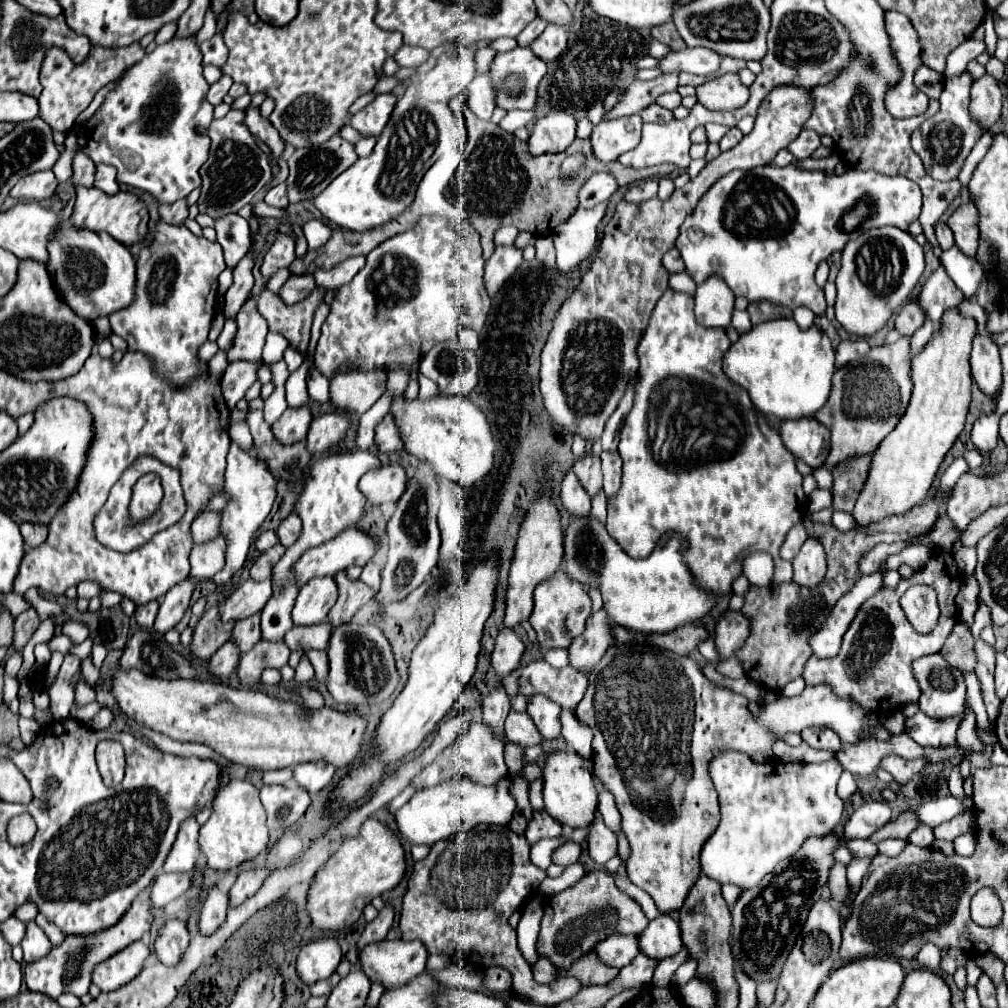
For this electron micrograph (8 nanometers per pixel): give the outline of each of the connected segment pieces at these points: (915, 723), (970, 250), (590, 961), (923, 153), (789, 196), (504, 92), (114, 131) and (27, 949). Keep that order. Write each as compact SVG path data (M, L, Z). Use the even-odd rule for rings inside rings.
M965 710L959 716L953 716L951 720L931 720L927 714L917 712L913 718L907 720L905 732L921 746L925 748L945 748L945 746L957 746L955 734L959 724L965 718Z
M973 202L961 204L947 220L949 228L955 234L955 246L967 254L975 256L977 240L979 240L979 212Z
M595 950L587 952L587 956L581 956L579 960L575 960L575 964L571 964L571 968L567 972L563 970L557 970L557 976L575 976L583 982L583 986L589 986L589 984L607 984L609 980L615 978L619 970L617 968L611 968L607 964L603 964L599 960L599 956L595 954Z
M963 72L959 76L947 78L943 82L943 92L939 96L939 112L931 118L927 118L911 136L911 146L917 152L917 156L923 160L923 166L927 170L929 176L933 176L935 180L953 180L959 176L961 166L965 162L965 158L969 156L971 148L975 146L975 142L979 140L981 128L977 122L973 122L971 114L969 114L969 90L971 90L973 78Z
M767 164L751 170L733 170L727 176L721 176L685 218L677 240L677 250L681 252L687 274L697 284L707 280L707 276L717 274L729 284L735 296L743 296L749 302L769 300L791 310L805 306L819 316L825 312L825 296L815 284L813 274L821 260L827 260L835 250L843 250L847 240L853 238L853 234L843 230L843 216L851 212L859 200L871 202L871 216L859 230L881 226L909 230L909 224L915 222L921 212L921 190L915 182L903 176L883 176L875 170L847 170L841 176L827 176L823 172L799 170L793 164L785 168Z
M515 48L503 54L497 54L493 64L491 64L491 80L495 86L495 104L505 108L505 110L531 110L535 106L535 94L537 94L537 84L545 76L547 64L539 60L531 48ZM517 74L521 78L523 90L519 96L511 96L505 84L505 78Z
M187 36L187 38L173 38L161 46L157 46L151 54L145 54L143 60L135 62L131 68L125 68L123 74L117 78L115 82L115 90L111 90L105 100L101 102L101 106L97 108L97 112L83 124L83 130L79 132L79 138L77 138L77 144L79 144L79 150L83 154L87 154L95 164L111 164L117 168L117 182L121 184L127 184L127 186L133 186L133 188L139 188L139 190L145 190L149 194L153 194L161 204L163 202L175 202L175 200L181 200L181 198L187 198L189 192L193 188L197 188L201 184L201 176L199 176L199 168L205 164L207 156L209 156L209 146L211 146L211 138L207 136L207 128L213 120L213 106L209 104L207 100L207 90L209 90L209 84L205 82L203 78L203 54L197 46L197 40L195 36Z
M27 922L27 934L21 942L21 948L25 954L25 962L35 962L51 950L51 942L35 922Z

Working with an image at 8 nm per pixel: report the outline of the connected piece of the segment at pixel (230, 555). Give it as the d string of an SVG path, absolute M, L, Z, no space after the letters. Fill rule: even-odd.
M231 442L229 454L227 454L227 470L225 470L225 488L231 496L231 502L223 508L223 520L221 520L221 534L227 538L227 564L221 572L215 574L213 582L223 584L227 582L245 562L247 550L251 546L251 540L267 514L271 512L271 506L275 502L275 478L267 470L265 464L249 458L247 452L243 452L235 442Z

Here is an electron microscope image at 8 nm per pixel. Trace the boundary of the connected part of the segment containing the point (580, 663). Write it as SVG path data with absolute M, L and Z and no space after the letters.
M599 610L587 620L585 632L577 636L567 648L569 666L581 672L593 670L599 664L605 650L611 646L611 642L613 642L613 636L611 636L607 614Z

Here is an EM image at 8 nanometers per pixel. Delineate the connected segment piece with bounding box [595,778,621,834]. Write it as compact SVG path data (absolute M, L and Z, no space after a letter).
M595 778L595 786L597 786L597 792L599 792L599 806L597 810L601 812L607 828L611 828L615 834L621 832L621 816L619 816L619 810L615 808L615 800L613 796L601 786L601 782Z

